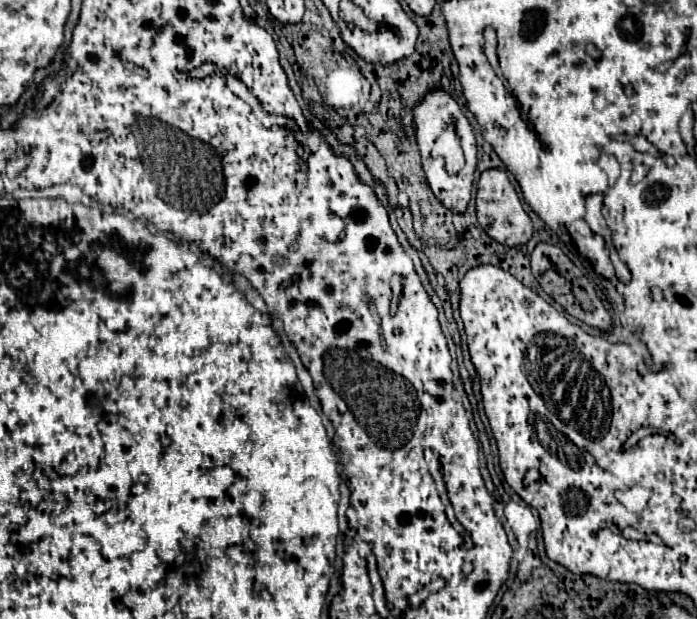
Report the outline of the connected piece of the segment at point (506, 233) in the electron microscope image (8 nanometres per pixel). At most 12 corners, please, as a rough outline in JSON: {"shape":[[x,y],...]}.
{"shape":[[504,170],[480,174],[476,214],[500,244],[526,244],[532,220]]}

